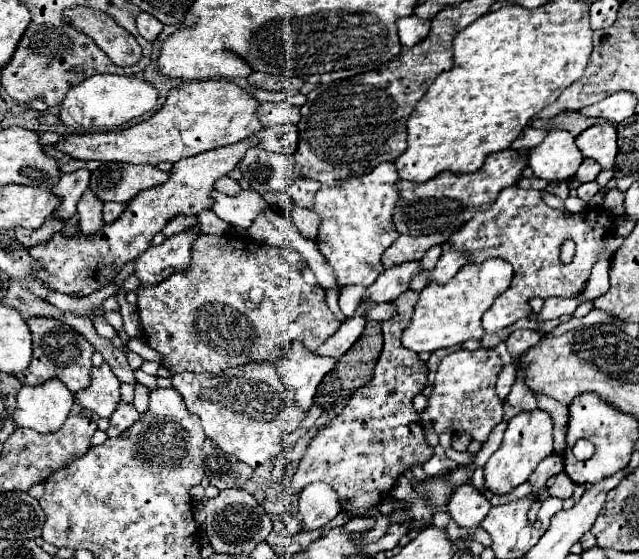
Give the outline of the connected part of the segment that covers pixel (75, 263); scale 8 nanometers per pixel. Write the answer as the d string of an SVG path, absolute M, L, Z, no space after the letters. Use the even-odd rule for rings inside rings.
M249 137L227 147L181 159L173 163L173 171L167 183L135 195L135 199L127 203L127 209L121 213L121 217L111 225L103 225L95 235L81 233L77 237L63 237L61 233L55 233L47 243L29 247L27 253L39 263L37 279L49 291L59 291L75 297L85 297L101 291L113 281L113 277L123 269L125 263L137 259L143 251L151 247L151 239L155 237L155 233L163 231L167 221L177 215L199 215L203 209L211 209L213 201L209 195L215 181L237 167L245 151L249 147L255 147L257 143L257 139Z

